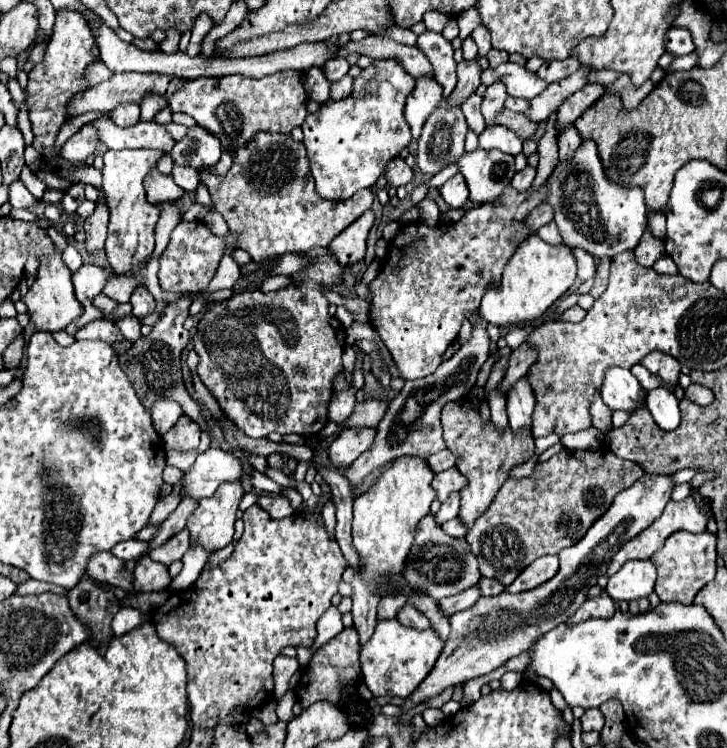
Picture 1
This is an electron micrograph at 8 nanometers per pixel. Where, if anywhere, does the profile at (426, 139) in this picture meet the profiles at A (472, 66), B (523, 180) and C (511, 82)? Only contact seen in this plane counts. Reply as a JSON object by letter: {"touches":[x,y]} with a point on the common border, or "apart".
{"A":{"touches":[452,105]},"B":"apart","C":"apart"}

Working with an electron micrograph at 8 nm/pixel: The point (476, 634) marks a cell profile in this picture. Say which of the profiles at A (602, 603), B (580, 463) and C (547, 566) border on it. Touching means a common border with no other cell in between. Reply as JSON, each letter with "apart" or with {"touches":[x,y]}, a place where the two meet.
{"A":{"touches":[577,608]},"B":{"touches":[601,514]},"C":{"touches":[539,584]}}

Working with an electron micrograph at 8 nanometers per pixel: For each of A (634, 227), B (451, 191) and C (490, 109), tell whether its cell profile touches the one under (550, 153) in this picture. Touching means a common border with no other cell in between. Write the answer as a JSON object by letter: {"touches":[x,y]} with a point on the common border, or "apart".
{"A":{"touches":[550,173]},"B":"apart","C":"apart"}

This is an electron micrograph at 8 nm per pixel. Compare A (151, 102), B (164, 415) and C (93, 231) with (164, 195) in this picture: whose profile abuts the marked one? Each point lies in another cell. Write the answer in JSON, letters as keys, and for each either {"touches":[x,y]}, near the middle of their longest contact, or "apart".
{"A":"apart","B":"apart","C":"apart"}

